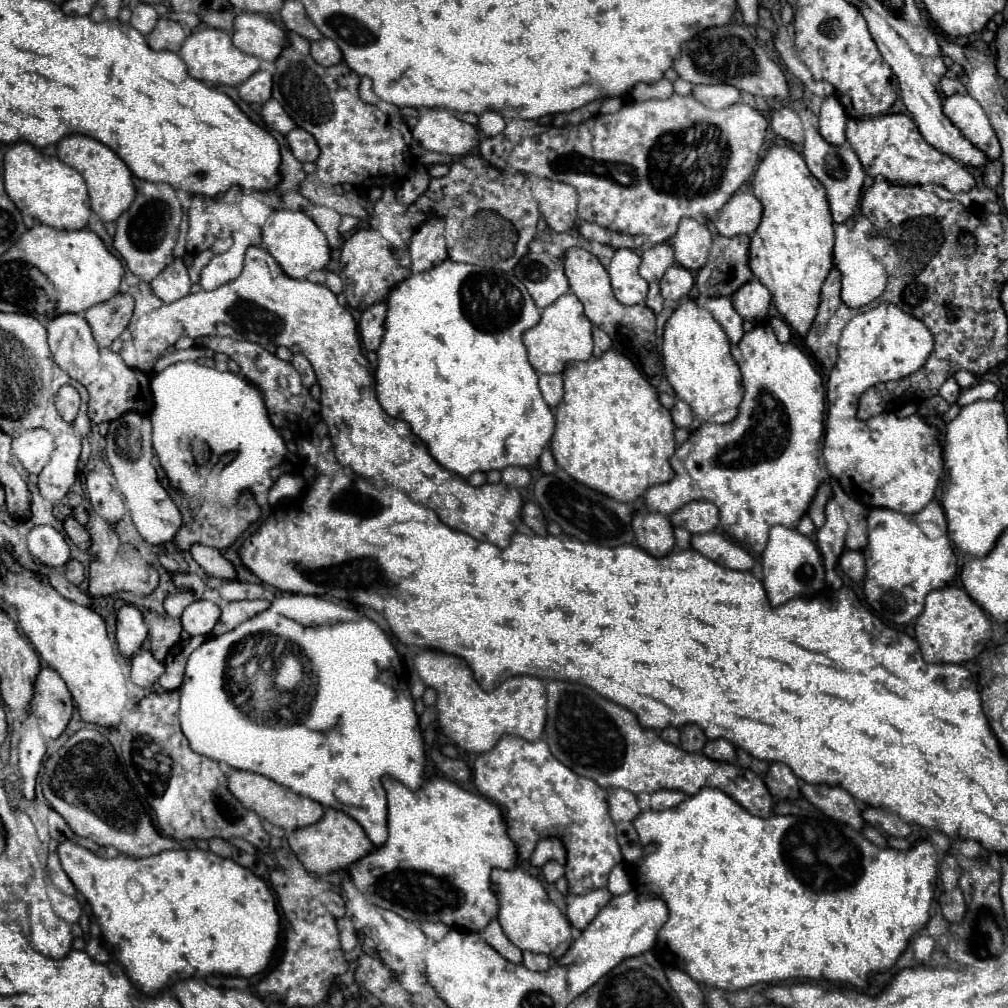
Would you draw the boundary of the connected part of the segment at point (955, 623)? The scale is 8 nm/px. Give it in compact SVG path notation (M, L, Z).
M958 586L932 590L926 596L924 612L916 620L916 640L926 662L962 664L978 656L992 636L990 616Z

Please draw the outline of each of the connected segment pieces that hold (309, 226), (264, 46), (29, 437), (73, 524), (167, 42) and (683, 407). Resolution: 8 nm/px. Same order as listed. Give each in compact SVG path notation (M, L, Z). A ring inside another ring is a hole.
M274 210L262 228L262 248L274 256L278 266L290 278L306 278L310 272L326 268L330 260L330 246L324 232L300 210Z
M238 12L234 16L232 44L246 54L262 60L274 60L284 46L286 32L264 14Z
M34 428L34 430L22 432L18 438L12 440L12 452L16 454L16 458L22 462L22 466L30 474L42 472L42 468L50 460L50 452L54 446L54 438L38 440L38 436L50 436L50 432L46 432L44 428Z
M66 516L66 518L62 520L62 526L64 526L64 532L68 534L68 538L70 538L76 546L80 546L80 548L88 546L90 534L88 534L88 530L86 530L84 526L78 524L78 520L76 520L74 516Z
M160 18L156 28L146 36L146 42L150 44L150 48L170 50L170 52L178 52L182 48L184 40L186 40L186 34L180 28L180 24L166 20L166 18Z
M678 400L676 406L672 408L672 420L674 420L674 424L676 424L678 428L688 428L688 426L692 424L692 420L694 420L690 406L688 406L686 402Z

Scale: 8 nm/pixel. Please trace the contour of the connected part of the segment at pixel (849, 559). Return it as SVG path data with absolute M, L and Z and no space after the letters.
M844 550L840 560L838 560L838 566L840 570L852 578L852 580L860 581L862 576L865 575L866 565L865 558L862 551L859 550Z

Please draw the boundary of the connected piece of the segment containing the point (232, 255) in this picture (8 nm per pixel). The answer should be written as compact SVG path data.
M236 230L232 236L234 236L232 248L224 254L216 254L208 262L208 266L200 272L198 284L202 286L202 290L216 290L218 286L234 280L242 272L244 252L250 246L250 238L242 230Z

